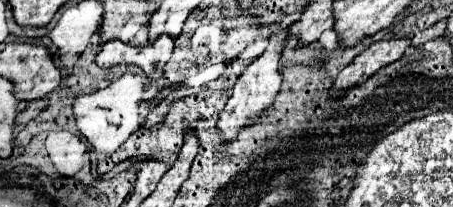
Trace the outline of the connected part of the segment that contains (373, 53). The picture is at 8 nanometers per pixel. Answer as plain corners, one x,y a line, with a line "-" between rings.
390,37
390,39
372,41
360,55
354,57
350,65
346,65
338,73
332,87
332,95
338,95
338,91
346,91
352,85
360,85
370,75
374,75
380,67
400,59
408,47
410,47
408,37

